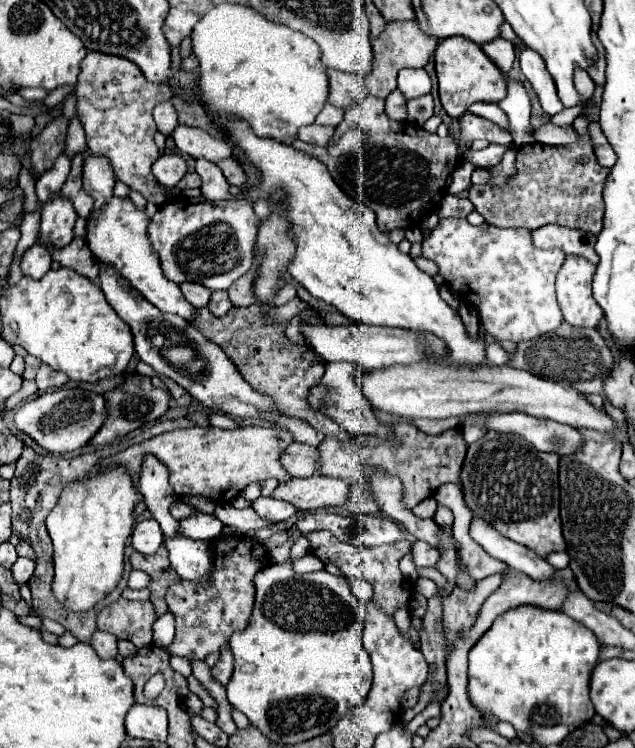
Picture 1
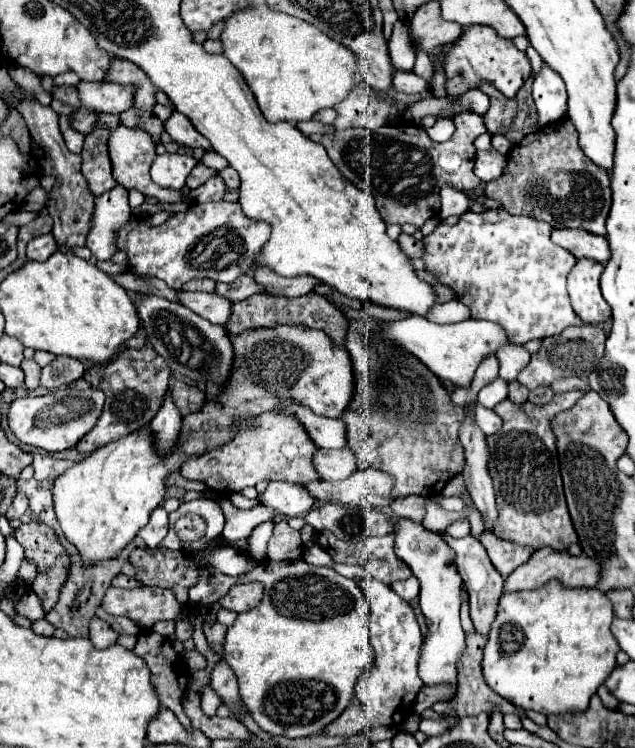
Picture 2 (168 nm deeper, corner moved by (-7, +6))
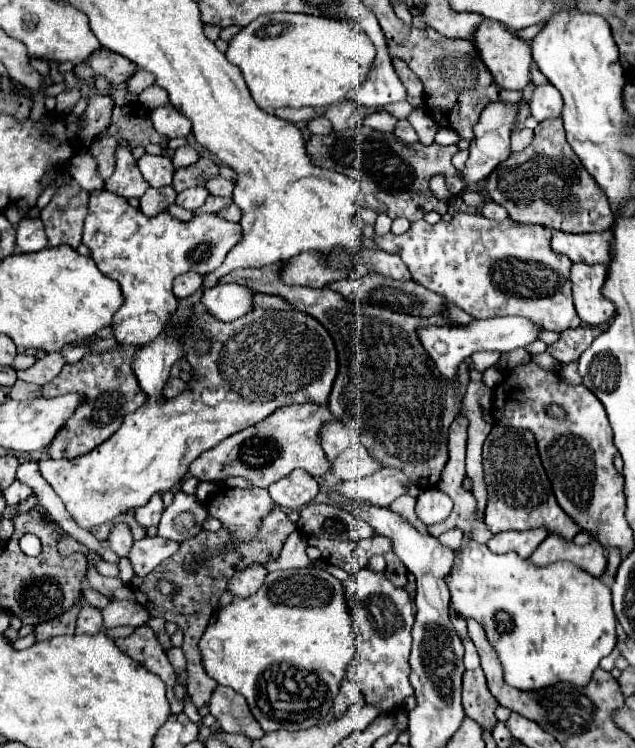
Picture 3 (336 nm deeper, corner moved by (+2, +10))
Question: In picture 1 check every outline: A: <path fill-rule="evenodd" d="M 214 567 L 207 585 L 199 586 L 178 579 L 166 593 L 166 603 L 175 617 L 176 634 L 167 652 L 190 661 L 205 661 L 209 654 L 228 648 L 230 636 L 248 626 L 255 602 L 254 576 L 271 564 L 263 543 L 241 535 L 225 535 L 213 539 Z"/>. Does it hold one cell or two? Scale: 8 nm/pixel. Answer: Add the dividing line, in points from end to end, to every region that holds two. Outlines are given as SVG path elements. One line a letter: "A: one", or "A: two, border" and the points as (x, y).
A: one

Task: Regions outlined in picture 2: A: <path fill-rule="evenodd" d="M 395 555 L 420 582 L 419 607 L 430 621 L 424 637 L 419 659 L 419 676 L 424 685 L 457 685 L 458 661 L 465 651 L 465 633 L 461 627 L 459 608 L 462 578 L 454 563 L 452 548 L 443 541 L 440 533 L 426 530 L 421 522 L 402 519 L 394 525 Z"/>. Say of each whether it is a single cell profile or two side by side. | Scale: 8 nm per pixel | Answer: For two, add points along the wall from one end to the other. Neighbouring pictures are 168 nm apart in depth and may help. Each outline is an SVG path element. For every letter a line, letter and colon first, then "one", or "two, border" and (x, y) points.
A: one

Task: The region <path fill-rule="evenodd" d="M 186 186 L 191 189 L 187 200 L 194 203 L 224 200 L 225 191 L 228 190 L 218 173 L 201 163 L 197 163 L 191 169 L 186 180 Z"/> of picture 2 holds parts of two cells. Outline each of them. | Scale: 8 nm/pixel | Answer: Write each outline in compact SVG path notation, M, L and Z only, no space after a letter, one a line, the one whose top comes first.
M197 163L194 168L191 169L191 172L186 180L186 186L190 189L199 188L202 184L205 184L211 176L215 176L215 170L211 169L204 164Z
M215 173L215 176L211 176L205 184L199 188L191 189L187 200L194 203L218 202L224 200L223 196L225 196L226 190L228 188L227 185L224 185L224 180L218 173Z

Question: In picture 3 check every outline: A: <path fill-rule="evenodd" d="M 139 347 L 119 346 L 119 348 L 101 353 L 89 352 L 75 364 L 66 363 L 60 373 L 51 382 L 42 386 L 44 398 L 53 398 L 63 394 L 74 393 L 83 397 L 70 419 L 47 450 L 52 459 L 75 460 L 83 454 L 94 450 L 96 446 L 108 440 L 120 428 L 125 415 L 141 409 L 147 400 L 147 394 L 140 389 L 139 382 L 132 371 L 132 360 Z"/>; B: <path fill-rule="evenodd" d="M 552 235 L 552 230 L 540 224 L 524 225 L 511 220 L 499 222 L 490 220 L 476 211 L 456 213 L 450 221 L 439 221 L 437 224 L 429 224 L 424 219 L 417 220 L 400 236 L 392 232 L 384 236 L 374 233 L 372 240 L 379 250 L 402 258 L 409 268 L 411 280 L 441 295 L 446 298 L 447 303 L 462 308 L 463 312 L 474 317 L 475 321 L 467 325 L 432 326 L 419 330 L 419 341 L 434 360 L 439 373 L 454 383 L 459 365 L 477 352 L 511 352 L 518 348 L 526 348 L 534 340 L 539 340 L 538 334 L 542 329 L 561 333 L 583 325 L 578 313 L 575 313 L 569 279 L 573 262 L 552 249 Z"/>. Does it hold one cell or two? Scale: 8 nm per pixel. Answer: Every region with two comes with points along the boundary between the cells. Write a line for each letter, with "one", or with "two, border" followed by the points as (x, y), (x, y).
A: one
B: two, border (475, 319), (503, 315), (522, 315), (528, 317), (542, 328)

